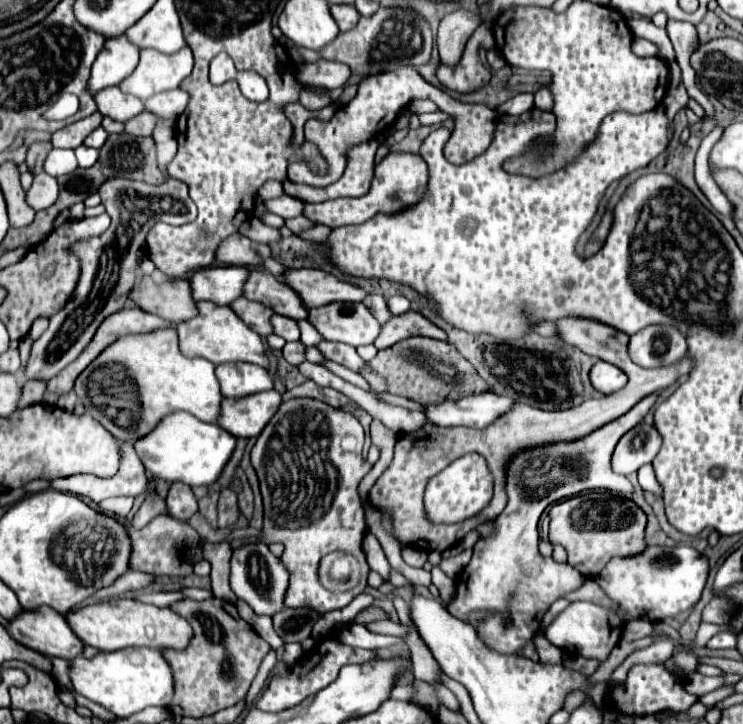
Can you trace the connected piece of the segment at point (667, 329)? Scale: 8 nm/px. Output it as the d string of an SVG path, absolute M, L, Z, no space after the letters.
M651 325L629 339L629 357L641 367L671 365L685 353L685 337L681 331L673 329L673 325Z

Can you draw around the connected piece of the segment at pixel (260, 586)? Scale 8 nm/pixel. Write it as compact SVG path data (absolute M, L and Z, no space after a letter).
M245 545L237 551L233 551L231 557L231 589L237 595L237 599L243 599L255 615L275 615L279 609L285 607L283 597L289 585L289 573L281 559L277 559L267 545Z

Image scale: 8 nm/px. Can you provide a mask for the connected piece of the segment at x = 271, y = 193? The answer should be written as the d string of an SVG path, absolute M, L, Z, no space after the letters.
M265 181L261 187L259 187L259 197L261 199L273 199L273 197L281 197L283 195L283 187L281 187L281 181Z

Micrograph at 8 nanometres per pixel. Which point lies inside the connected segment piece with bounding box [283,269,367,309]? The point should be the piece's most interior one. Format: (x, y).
(317, 288)

